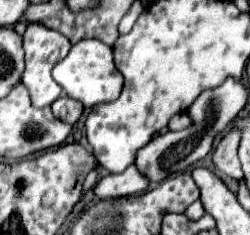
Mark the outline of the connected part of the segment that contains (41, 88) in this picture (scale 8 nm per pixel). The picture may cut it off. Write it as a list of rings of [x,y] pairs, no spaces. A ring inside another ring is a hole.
[[[28,24],[26,32],[24,32],[24,50],[26,50],[26,74],[22,76],[22,82],[24,86],[28,88],[30,92],[30,98],[32,98],[32,104],[36,108],[46,108],[50,106],[60,94],[62,94],[62,88],[52,80],[52,68],[62,60],[66,58],[66,54],[70,52],[70,42],[66,40],[66,36],[62,36],[60,32],[56,30],[50,30],[46,26],[40,26],[40,24]]]

